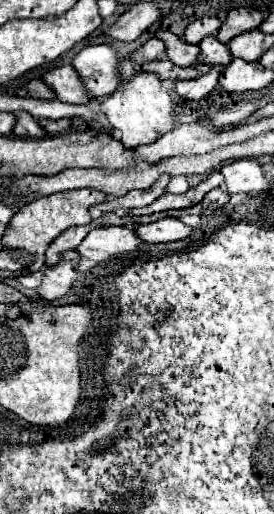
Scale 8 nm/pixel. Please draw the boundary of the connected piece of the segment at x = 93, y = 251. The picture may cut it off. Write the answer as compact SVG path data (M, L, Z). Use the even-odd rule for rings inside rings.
M123 226L95 228L75 248L75 252L79 252L77 272L87 272L95 264L99 264L107 258L113 258L117 254L133 252L139 244L141 244L141 240L129 228L123 228Z

